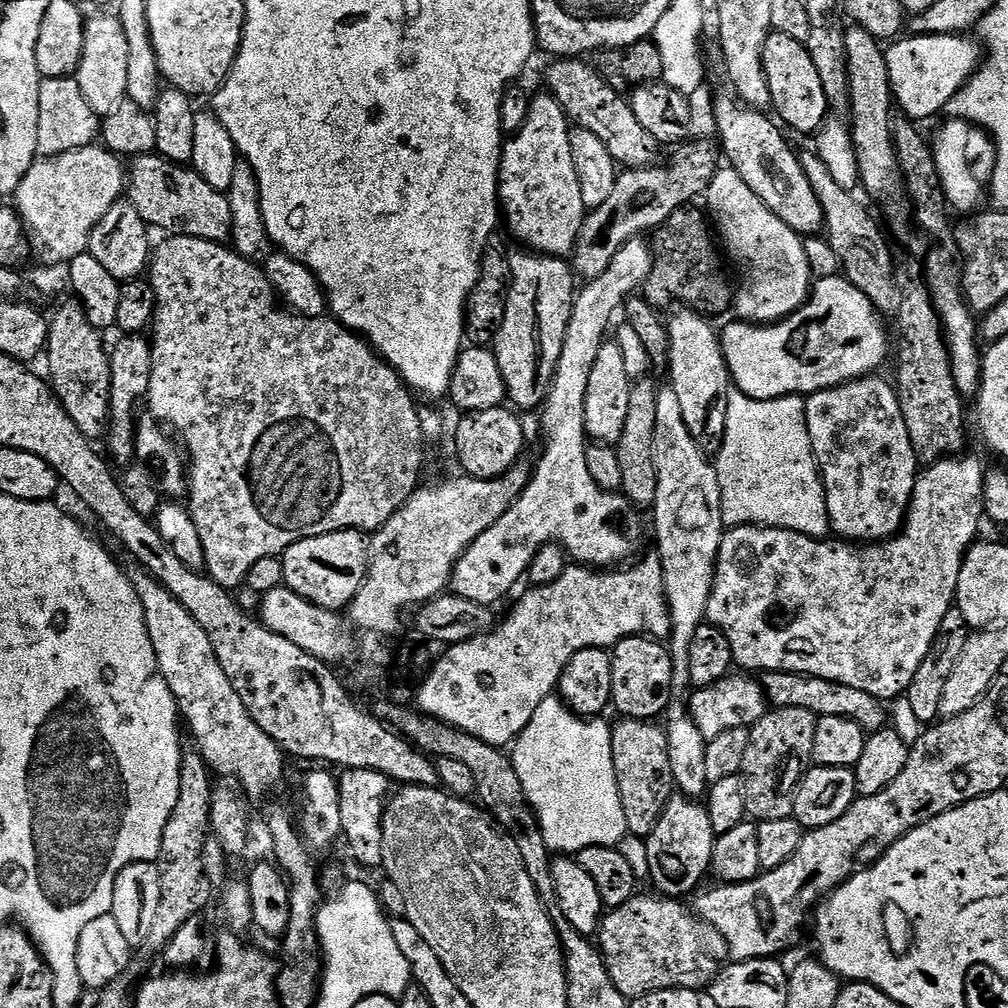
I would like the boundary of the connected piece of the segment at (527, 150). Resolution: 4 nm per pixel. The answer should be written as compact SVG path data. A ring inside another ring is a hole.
M543 94L544 96L531 97L532 105L528 111L528 121L522 126L522 130L515 133L511 138L505 139L502 144L500 154L500 187L498 189L498 204L502 209L502 220L508 223L508 228L521 240L521 245L527 246L533 253L543 254L546 256L554 256L568 258L576 251L577 240L580 232L583 230L583 224L586 217L586 209L582 202L582 186L578 184L578 170L574 164L574 150L572 149L572 128L570 121L562 110L562 106L554 99L551 94Z

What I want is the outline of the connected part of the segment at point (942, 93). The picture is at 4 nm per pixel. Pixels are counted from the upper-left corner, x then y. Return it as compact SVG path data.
M931 35L908 40L891 45L885 56L897 107L904 110L905 117L919 122L918 120L926 120L947 107L976 74L983 63L984 50L977 41L969 42L966 36L959 35Z

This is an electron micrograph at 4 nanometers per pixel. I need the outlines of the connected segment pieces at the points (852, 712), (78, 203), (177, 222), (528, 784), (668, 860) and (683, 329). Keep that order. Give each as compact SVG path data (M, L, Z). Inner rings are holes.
M765 672L762 676L762 687L769 705L777 708L797 708L810 710L816 717L833 716L856 720L865 733L881 731L888 720L884 713L885 701L866 694L866 690L854 690L854 686L839 684L833 680L823 680L817 676L803 676L800 672Z
M91 144L52 159L37 160L14 193L14 208L29 233L36 236L56 259L64 262L87 253L93 230L108 213L100 212L97 147Z
M156 154L137 156L131 164L126 176L126 199L138 214L142 214L145 224L153 229L161 228L164 234L173 236L231 241L232 215L228 197L213 190L199 171L191 172L191 167L172 164Z
M549 698L542 702L542 706L538 706L538 710L534 714L534 718L527 724L516 737L514 743L510 748L511 762L514 766L514 770L517 771L518 778L521 779L522 788L528 793L528 800L532 805L533 811L536 812L537 821L541 826L542 834L545 835L546 846L549 848L552 854L579 854L583 848L606 848L609 846L619 845L620 839L624 836L624 831L627 830L628 824L626 819L626 813L622 806L622 798L620 797L620 791L618 790L618 782L616 781L616 771L614 770L614 758L612 757L612 734L609 725L596 724L600 722L593 722L588 718L581 718L573 714L566 707L563 700L559 698ZM557 760L558 763L564 764L564 772L560 772L556 776L557 784L556 788L552 788L548 792L548 808L544 808L544 771L547 770L548 764L552 764Z
M676 792L669 797L656 828L646 842L650 876L661 895L685 898L692 893L711 871L716 831L707 807Z
M679 309L677 315L668 322L668 334L670 336L669 373L672 372L672 387L682 409L684 422L691 434L698 440L707 453L716 454L724 445L725 426L728 424L728 406L732 396L731 376L728 363L725 362L724 349L720 344L718 332L709 325L711 324L700 313L688 309Z

